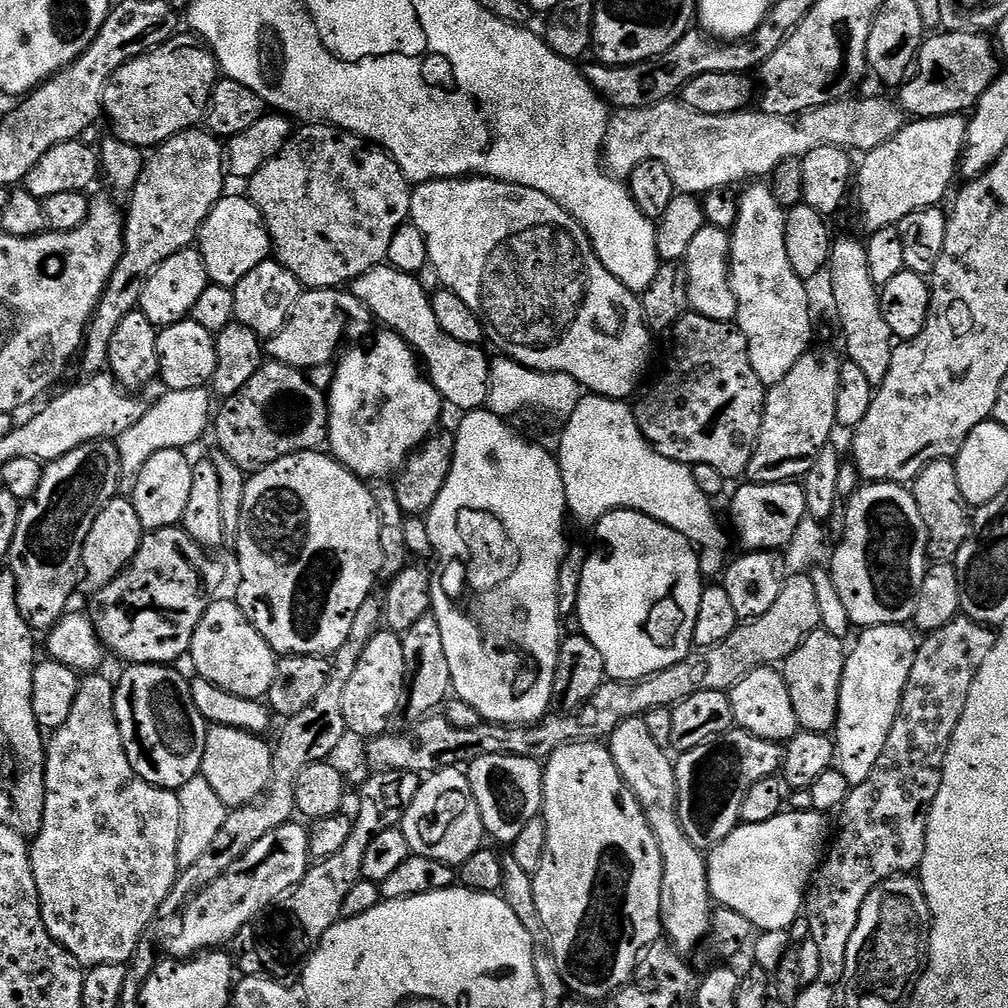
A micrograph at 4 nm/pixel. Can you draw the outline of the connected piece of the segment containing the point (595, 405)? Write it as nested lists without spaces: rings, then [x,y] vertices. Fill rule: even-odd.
[[[591,394],[581,395],[577,408],[563,421],[562,426],[564,433],[560,436],[558,459],[571,519],[576,519],[580,524],[595,526],[603,516],[614,510],[632,508],[635,512],[641,512],[670,526],[670,530],[678,530],[678,534],[682,534],[691,544],[696,545],[703,553],[700,558],[700,570],[705,577],[716,578],[723,573],[730,560],[728,536],[716,521],[716,512],[712,509],[713,501],[698,488],[689,465],[674,462],[652,449],[652,445],[638,426],[635,411],[625,401]]]

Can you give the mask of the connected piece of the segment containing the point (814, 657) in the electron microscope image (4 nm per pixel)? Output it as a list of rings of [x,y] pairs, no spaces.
[[[823,626],[816,628],[785,658],[782,671],[784,681],[790,690],[790,702],[794,705],[794,714],[798,714],[798,722],[805,732],[828,734],[835,729],[840,709],[842,694],[842,674],[848,661],[845,641],[839,636],[830,634]]]

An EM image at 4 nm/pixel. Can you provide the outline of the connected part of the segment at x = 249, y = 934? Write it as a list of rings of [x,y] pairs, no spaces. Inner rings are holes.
[[[376,770],[364,780],[360,788],[360,805],[354,811],[350,838],[338,854],[325,860],[315,861],[308,872],[291,892],[285,892],[266,910],[262,910],[237,934],[234,941],[238,968],[244,976],[269,976],[281,984],[295,985],[301,979],[305,961],[315,952],[320,940],[336,925],[342,916],[342,902],[346,894],[362,878],[362,861],[366,855],[366,846],[382,834],[382,830],[397,827],[404,819],[404,811],[414,802],[422,783],[419,772],[390,772]]]

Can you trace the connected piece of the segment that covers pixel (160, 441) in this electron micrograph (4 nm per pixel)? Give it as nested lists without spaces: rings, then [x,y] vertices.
[[[209,389],[165,391],[160,400],[150,404],[144,416],[137,425],[126,430],[117,437],[116,445],[120,458],[120,480],[118,494],[131,497],[134,487],[137,486],[138,474],[142,466],[150,460],[159,450],[190,448],[209,429],[212,420],[212,394]]]

